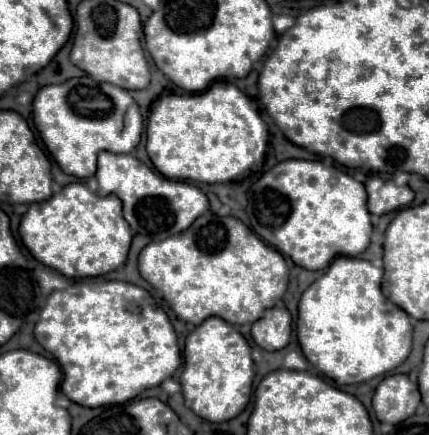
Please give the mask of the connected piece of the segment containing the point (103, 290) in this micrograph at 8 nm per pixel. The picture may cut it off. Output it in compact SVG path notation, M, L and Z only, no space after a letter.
M75 282L73 286L53 292L47 298L45 308L41 310L41 318L35 326L37 342L51 352L63 368L63 394L81 406L99 408L107 404L129 402L139 396L143 390L159 386L165 378L171 378L175 370L181 366L181 354L177 346L175 330L163 308L159 308L153 296L127 282Z

